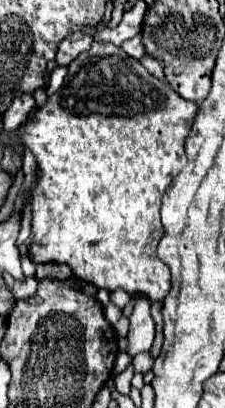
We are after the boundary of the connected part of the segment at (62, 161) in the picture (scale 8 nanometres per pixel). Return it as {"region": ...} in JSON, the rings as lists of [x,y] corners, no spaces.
{"region":[[[94,40],[92,48],[88,52],[82,52],[70,66],[68,76],[62,84],[62,88],[48,98],[48,102],[38,108],[36,116],[20,126],[20,140],[26,148],[30,148],[36,156],[38,168],[40,168],[40,182],[32,194],[32,234],[34,240],[30,244],[30,256],[36,262],[66,262],[72,268],[72,274],[84,282],[92,282],[98,288],[108,288],[110,292],[122,288],[126,292],[144,292],[150,300],[164,300],[164,296],[170,290],[170,270],[158,258],[156,248],[162,238],[162,224],[160,224],[160,198],[164,190],[170,186],[170,182],[176,178],[176,174],[184,168],[184,138],[188,130],[192,130],[192,122],[196,118],[198,104],[188,102],[180,98],[166,82],[160,82],[158,78],[152,78],[148,70],[140,66],[140,62],[132,56],[128,56],[122,48],[112,46],[110,42]]]}

